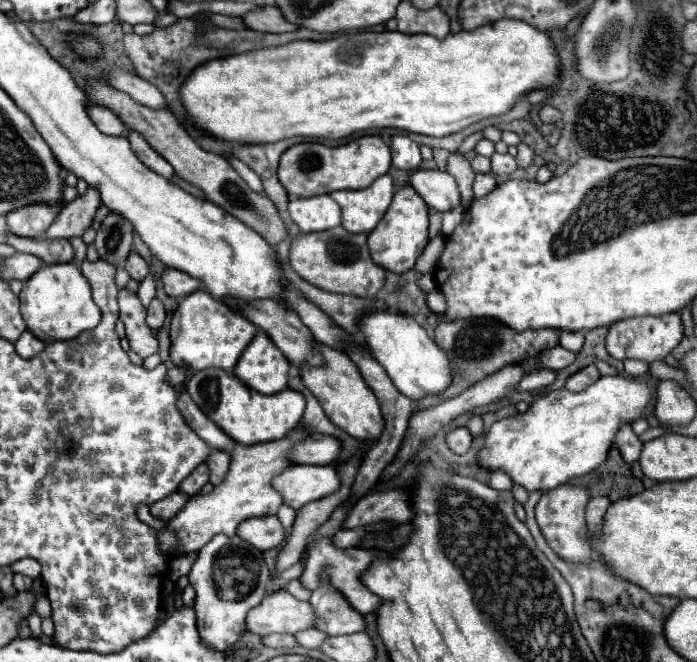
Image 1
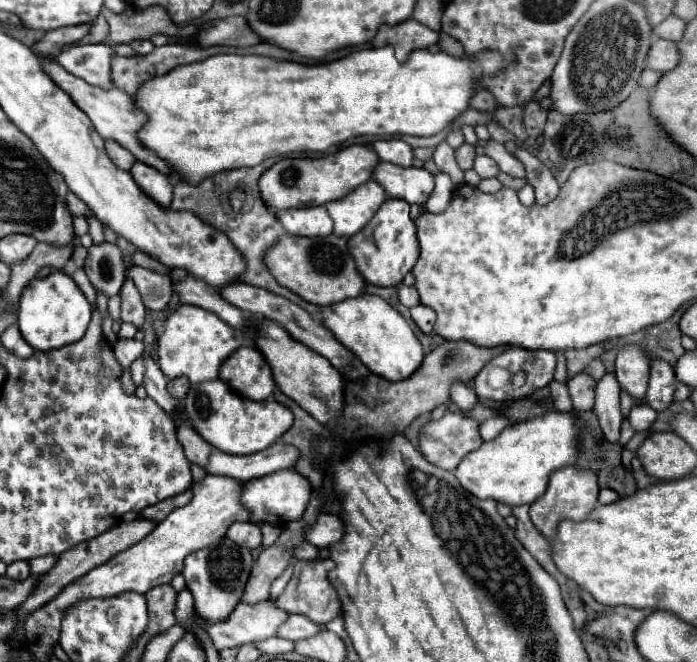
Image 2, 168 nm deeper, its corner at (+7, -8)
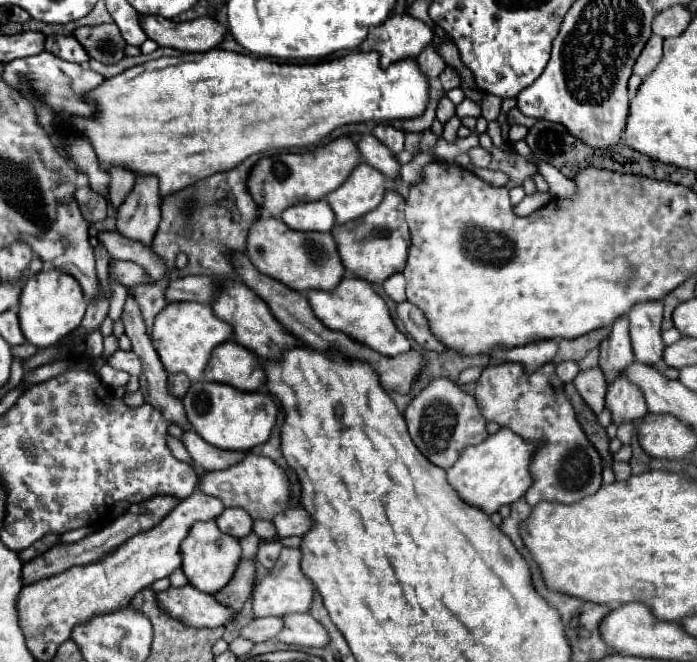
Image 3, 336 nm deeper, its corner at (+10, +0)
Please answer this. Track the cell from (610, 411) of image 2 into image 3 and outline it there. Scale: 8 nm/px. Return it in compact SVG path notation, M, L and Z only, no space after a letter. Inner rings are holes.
M620 317L612 327L610 337L606 337L606 341L600 345L600 369L606 377L606 383L610 385L632 361L634 355L628 335L628 317Z

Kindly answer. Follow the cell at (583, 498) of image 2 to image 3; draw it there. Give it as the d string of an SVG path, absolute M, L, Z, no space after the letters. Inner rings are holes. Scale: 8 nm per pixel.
M488 365L480 379L476 381L476 403L480 407L480 413L484 415L484 419L498 423L500 427L508 427L514 433L518 433L520 437L528 439L528 441L540 441L538 453L534 453L534 461L532 461L532 475L534 475L534 483L532 487L526 491L526 501L534 507L540 501L582 501L586 495L594 495L598 491L598 487L602 485L602 459L596 453L596 449L590 445L590 441L586 441L586 435L582 433L576 417L574 417L574 409L564 393L564 383L556 377L554 373L554 365L544 365L542 369L538 369L538 373L524 373L524 369L520 365Z

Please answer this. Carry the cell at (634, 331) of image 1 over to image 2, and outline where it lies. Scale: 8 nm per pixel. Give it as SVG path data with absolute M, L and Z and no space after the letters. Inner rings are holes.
M625 345L615 361L615 375L623 391L635 401L645 403L649 381L649 357L647 351L637 345Z

